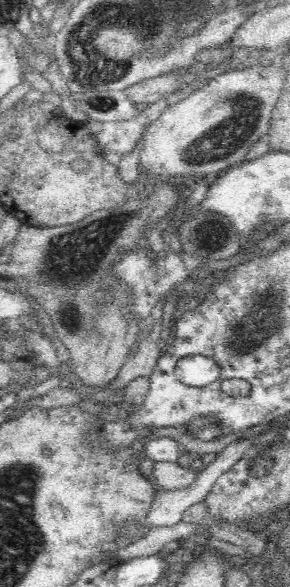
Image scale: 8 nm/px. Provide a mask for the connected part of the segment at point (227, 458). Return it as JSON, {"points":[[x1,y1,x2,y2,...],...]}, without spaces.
{"points":[[258,435,251,438,245,438,243,440,238,440,235,443,232,443,228,447,219,453,218,457,213,463,210,463,206,466,205,469,200,469,196,481,192,483,189,487,176,489,176,490,160,490,153,495,152,507,148,511,148,519,146,519,146,524,148,528,145,529,147,534,151,529,158,527,171,527,182,522,184,512,192,505,196,503,204,502,206,497,208,497,209,492,214,488,216,481,224,474,232,469,242,457,246,451,249,451,250,448,254,447,255,441]]}

